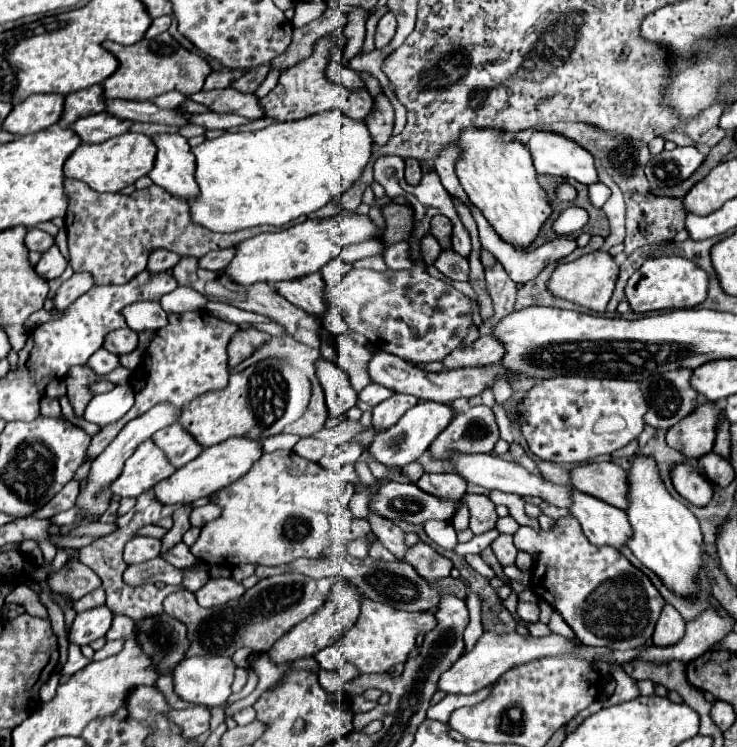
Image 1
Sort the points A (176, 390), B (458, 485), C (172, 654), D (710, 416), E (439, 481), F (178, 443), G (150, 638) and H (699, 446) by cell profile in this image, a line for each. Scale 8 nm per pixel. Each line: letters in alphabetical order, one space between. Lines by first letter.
A
B E
C G
D H
F

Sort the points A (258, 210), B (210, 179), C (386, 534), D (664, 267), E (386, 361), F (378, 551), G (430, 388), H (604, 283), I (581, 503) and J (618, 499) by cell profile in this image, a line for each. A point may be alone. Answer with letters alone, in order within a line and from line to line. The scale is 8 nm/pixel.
A B
C
D
E G
F
H
I
J

